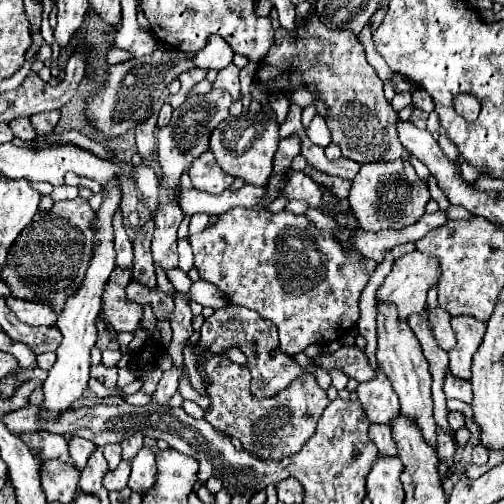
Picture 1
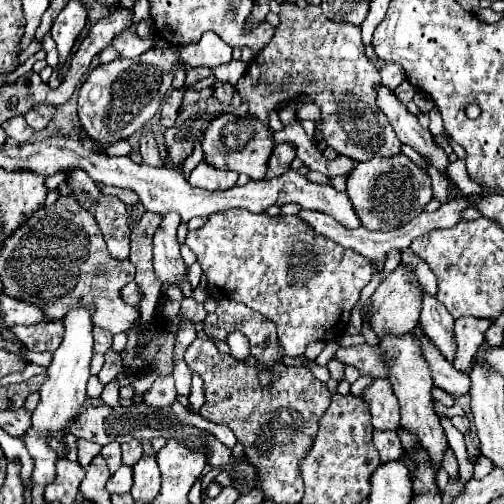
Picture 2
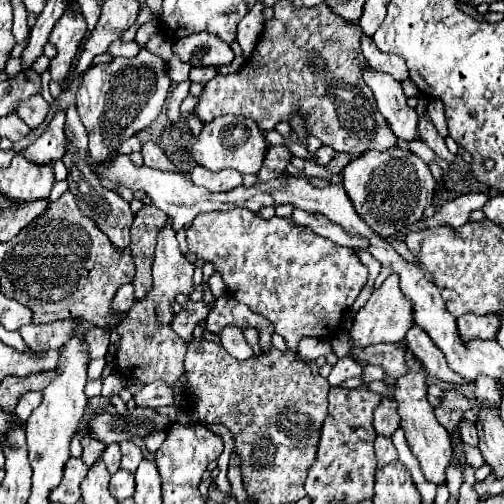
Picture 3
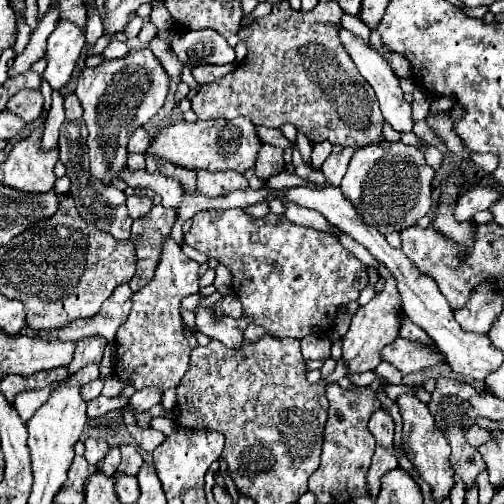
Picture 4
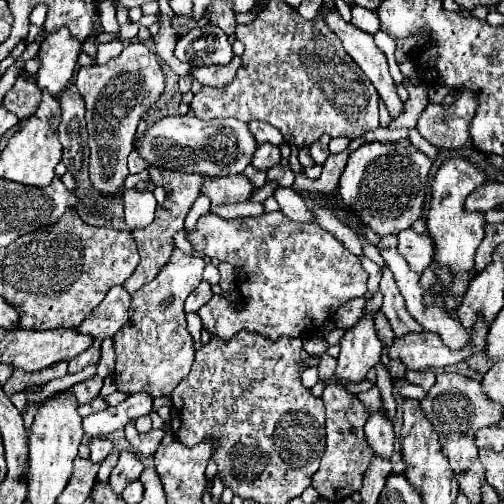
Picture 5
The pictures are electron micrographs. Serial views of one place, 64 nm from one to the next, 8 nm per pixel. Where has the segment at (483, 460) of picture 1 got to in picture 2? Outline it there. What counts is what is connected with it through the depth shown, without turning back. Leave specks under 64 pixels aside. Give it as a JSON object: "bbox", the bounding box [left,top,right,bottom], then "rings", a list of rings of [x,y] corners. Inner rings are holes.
{"bbox":[474,455,494,478],"rings":[[[480,455],[481,458],[478,458],[474,464],[474,477],[481,478],[482,476],[488,475],[494,468],[494,465],[488,458],[483,458],[485,456]]]}

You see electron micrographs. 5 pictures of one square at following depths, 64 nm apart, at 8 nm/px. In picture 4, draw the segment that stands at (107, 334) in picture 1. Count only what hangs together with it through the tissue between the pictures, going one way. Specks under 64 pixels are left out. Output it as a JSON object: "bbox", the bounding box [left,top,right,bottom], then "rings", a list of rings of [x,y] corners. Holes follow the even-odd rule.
{"bbox":[68,336,108,372],"rings":[[[90,336],[90,338],[82,338],[80,342],[76,342],[76,352],[74,352],[74,360],[72,364],[68,366],[72,372],[78,372],[80,368],[84,368],[86,364],[92,364],[92,362],[100,362],[102,360],[102,354],[104,354],[104,346],[108,342],[100,336]]]}

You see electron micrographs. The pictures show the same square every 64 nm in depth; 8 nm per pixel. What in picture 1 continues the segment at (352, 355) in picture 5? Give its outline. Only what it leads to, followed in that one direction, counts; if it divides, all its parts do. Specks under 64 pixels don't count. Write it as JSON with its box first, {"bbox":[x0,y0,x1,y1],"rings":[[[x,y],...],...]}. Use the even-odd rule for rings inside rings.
{"bbox":[376,252,440,320],"rings":[[[410,252],[404,254],[400,258],[394,260],[394,266],[390,270],[390,274],[386,276],[384,284],[378,288],[376,298],[380,302],[390,302],[398,306],[398,314],[402,320],[406,320],[412,312],[420,312],[426,308],[426,294],[432,286],[438,284],[440,278],[440,268],[438,268],[438,260],[434,256],[424,256],[422,252]]]}

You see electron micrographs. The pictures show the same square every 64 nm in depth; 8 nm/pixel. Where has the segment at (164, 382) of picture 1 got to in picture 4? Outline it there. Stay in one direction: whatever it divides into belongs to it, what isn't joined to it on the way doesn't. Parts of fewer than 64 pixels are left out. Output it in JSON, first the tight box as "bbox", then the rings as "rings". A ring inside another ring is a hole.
{"bbox":[128,388,162,412],"rings":[[[142,388],[142,390],[138,390],[138,392],[130,398],[128,408],[130,408],[132,412],[146,412],[146,410],[150,410],[152,406],[156,406],[156,404],[160,404],[160,402],[162,402],[162,392],[160,392],[160,388]]]}

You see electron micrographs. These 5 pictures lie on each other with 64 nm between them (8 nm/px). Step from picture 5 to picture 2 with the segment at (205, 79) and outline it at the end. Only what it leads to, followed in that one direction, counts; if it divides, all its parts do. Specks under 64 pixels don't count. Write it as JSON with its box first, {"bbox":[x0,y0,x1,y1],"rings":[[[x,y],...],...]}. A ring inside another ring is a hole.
{"bbox":[184,68,212,90],"rings":[[[188,68],[186,72],[186,80],[184,80],[184,90],[188,90],[192,84],[196,84],[198,80],[204,80],[212,74],[210,68]]]}

